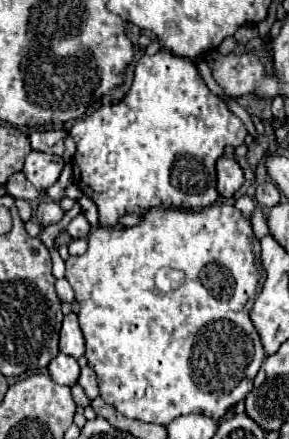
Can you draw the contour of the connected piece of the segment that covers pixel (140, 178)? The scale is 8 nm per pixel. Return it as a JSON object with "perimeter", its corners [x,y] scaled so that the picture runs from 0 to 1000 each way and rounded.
{"perimeter":[[[550,114],[557,123],[536,123],[536,128],[509,128],[495,123],[488,137],[467,146],[467,159],[460,159],[460,191],[446,200],[446,210],[426,219],[426,228],[412,228],[405,237],[377,237],[377,241],[343,241],[329,255],[315,255],[301,269],[280,269],[253,282],[253,292],[239,296],[246,314],[260,319],[266,328],[266,346],[253,355],[253,415],[260,424],[301,442],[343,474],[343,510],[349,515],[405,515],[412,497],[433,492],[433,487],[495,487],[502,478],[529,474],[529,469],[571,469],[571,474],[640,474],[640,478],[661,478],[661,474],[709,474],[709,469],[730,469],[758,456],[758,437],[751,437],[751,392],[744,392],[744,369],[758,355],[772,355],[772,342],[785,328],[834,328],[855,310],[855,292],[848,282],[785,246],[785,237],[772,228],[758,228],[751,219],[730,214],[730,205],[716,200],[716,191],[702,187],[702,178],[689,173],[675,146],[647,132],[626,132],[626,128],[599,128],[599,123],[578,123],[564,114]]]}

